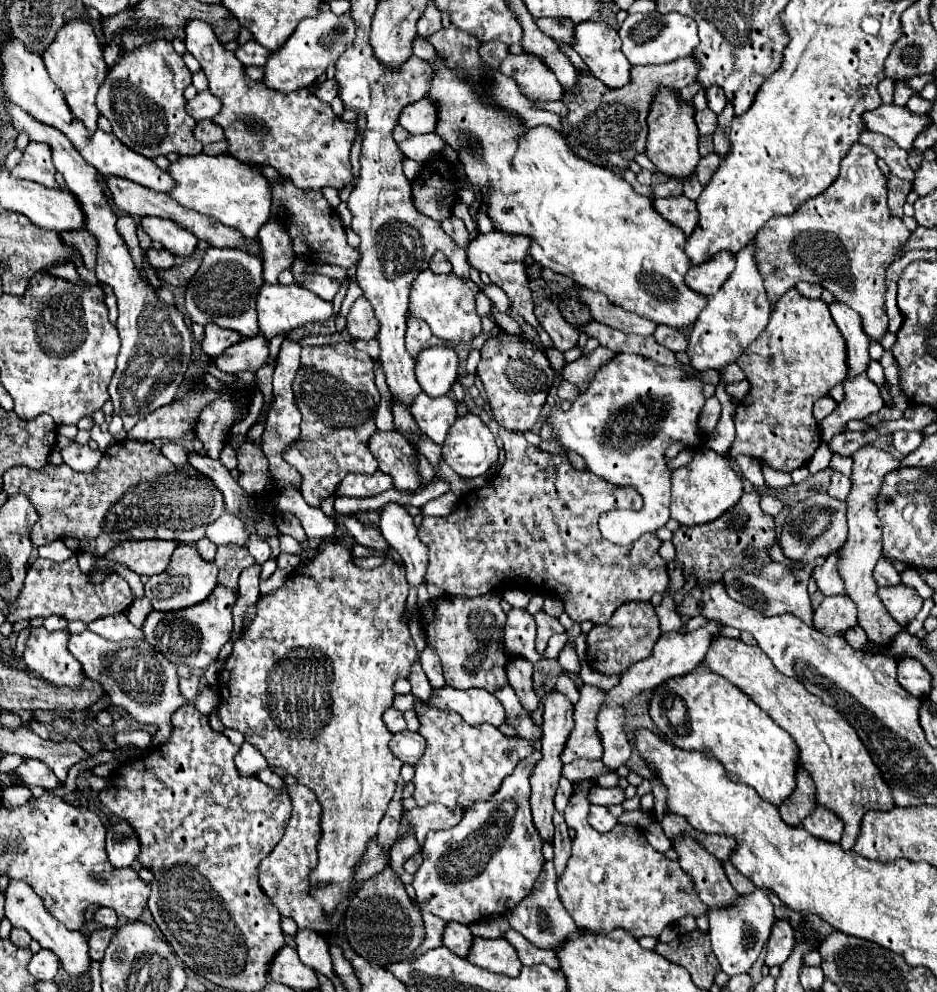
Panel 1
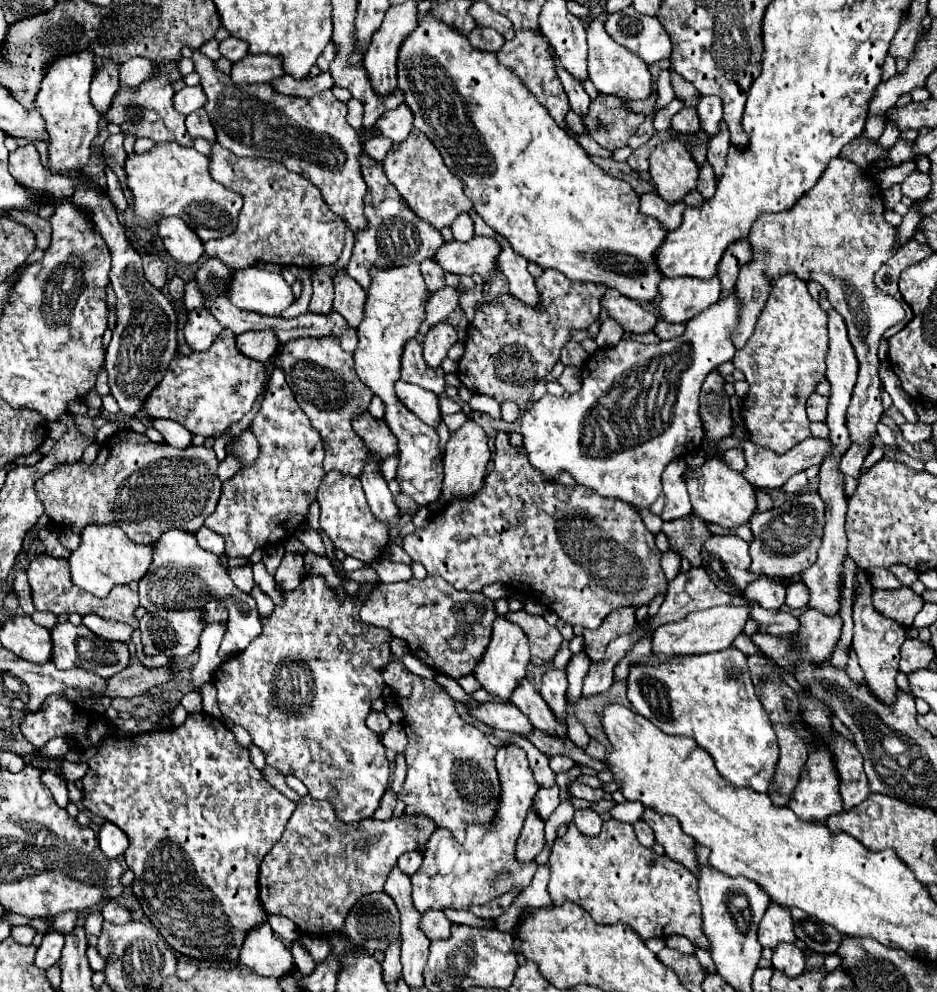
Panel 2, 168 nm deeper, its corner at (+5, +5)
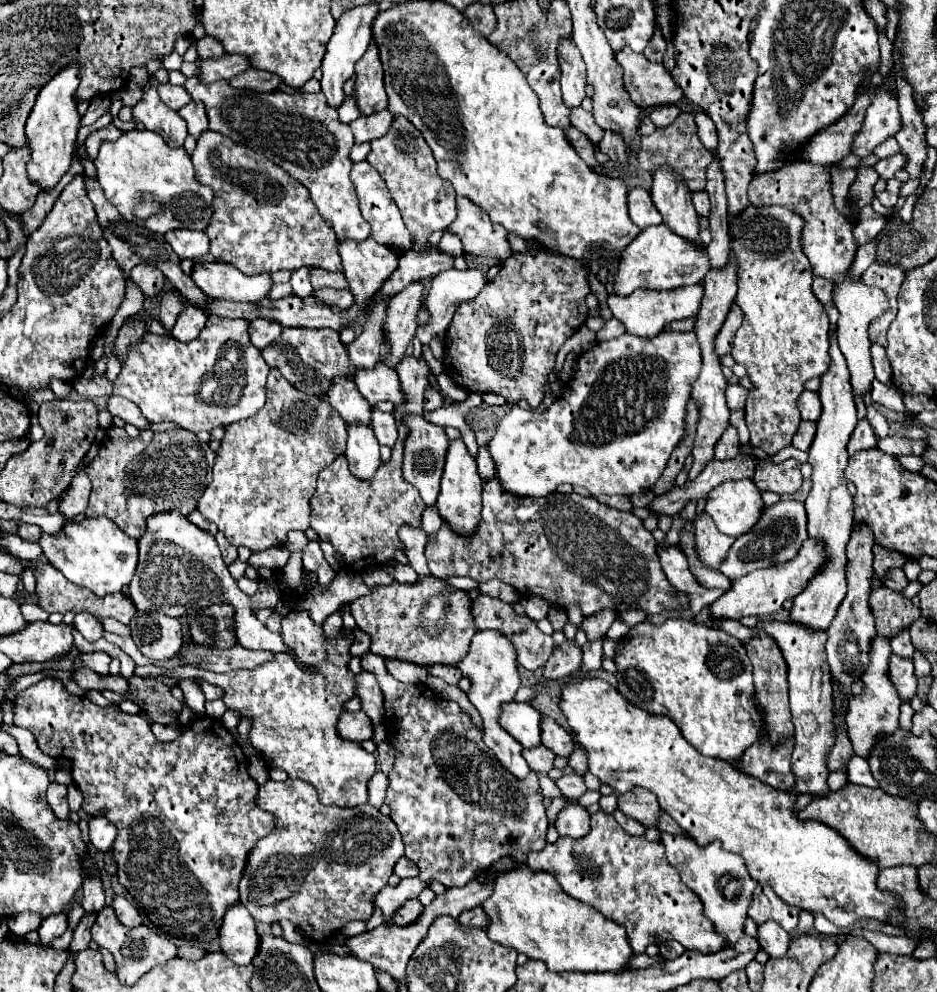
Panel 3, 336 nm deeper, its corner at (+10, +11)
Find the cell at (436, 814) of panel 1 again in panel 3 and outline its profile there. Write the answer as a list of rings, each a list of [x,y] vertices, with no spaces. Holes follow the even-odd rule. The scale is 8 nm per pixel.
[[[292,778],[284,782],[268,780],[262,784],[256,794],[256,804],[258,808],[274,814],[276,826],[250,850],[244,876],[240,880],[240,904],[248,908],[252,918],[268,924],[286,918],[312,942],[322,942],[352,920],[368,922],[374,912],[374,898],[378,890],[386,886],[394,864],[400,856],[404,856],[404,844],[396,824],[370,804],[356,808],[322,806],[318,792],[310,786],[310,782]]]

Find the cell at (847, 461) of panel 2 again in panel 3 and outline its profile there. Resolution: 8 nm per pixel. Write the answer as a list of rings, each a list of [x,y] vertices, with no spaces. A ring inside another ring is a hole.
[[[862,418],[862,420],[856,424],[854,432],[852,432],[852,438],[850,438],[850,442],[847,444],[847,451],[850,452],[850,454],[854,454],[854,452],[858,452],[858,450],[866,450],[866,448],[876,446],[876,442],[878,442],[878,440],[876,440],[876,434],[874,434],[868,418]]]

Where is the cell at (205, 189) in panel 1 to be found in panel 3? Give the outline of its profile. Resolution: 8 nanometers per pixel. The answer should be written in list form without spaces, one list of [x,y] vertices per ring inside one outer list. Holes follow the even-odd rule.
[[[130,130],[124,132],[118,140],[104,140],[100,144],[98,156],[94,158],[98,182],[104,188],[108,202],[116,206],[122,218],[132,220],[132,206],[140,200],[144,192],[154,194],[158,202],[164,204],[164,210],[158,216],[142,222],[144,228],[166,234],[168,230],[188,228],[188,230],[206,230],[212,216],[212,190],[202,186],[194,178],[194,166],[184,148],[170,148],[162,136],[148,130]]]

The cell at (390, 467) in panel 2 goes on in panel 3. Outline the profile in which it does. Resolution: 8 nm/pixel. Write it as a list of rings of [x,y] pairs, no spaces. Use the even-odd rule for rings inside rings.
[[[372,410],[372,424],[370,424],[374,430],[376,430],[376,436],[378,436],[378,442],[380,444],[386,444],[386,446],[394,446],[396,438],[398,438],[398,430],[396,430],[396,420],[390,412],[380,412],[380,410]]]

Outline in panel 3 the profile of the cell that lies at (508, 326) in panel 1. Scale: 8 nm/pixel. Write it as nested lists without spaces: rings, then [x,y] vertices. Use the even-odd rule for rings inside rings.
[[[414,282],[406,286],[400,294],[392,298],[388,304],[388,316],[386,316],[386,342],[390,342],[390,354],[382,358],[382,364],[388,364],[390,368],[396,368],[402,356],[406,354],[406,348],[416,332],[416,314],[424,302],[422,298],[424,286],[420,282]]]

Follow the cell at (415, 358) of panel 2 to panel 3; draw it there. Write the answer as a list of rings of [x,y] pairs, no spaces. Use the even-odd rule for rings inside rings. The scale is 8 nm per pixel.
[[[404,356],[402,362],[398,364],[396,372],[402,382],[402,392],[406,394],[406,406],[394,408],[400,436],[398,436],[398,442],[392,446],[390,460],[380,464],[374,478],[362,482],[362,480],[354,478],[354,474],[350,474],[346,458],[340,456],[320,472],[318,488],[316,488],[314,496],[310,498],[312,500],[310,508],[312,508],[314,532],[322,540],[328,540],[334,546],[334,550],[342,556],[344,564],[350,566],[350,570],[354,570],[354,572],[364,572],[372,566],[380,566],[380,564],[394,560],[396,550],[400,550],[400,548],[404,550],[404,546],[398,538],[398,528],[402,524],[420,528],[422,512],[426,510],[426,504],[422,502],[418,490],[414,490],[414,486],[410,486],[402,478],[402,450],[404,450],[404,440],[408,436],[408,426],[404,426],[404,416],[424,412],[422,398],[424,398],[424,390],[428,386],[430,368],[422,358],[416,360],[414,356]]]

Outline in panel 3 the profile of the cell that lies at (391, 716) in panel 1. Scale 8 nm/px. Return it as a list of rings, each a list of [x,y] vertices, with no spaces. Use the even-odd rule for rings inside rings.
[[[358,710],[358,712],[342,712],[342,718],[338,720],[338,734],[350,742],[364,742],[372,738],[372,722],[370,718]]]

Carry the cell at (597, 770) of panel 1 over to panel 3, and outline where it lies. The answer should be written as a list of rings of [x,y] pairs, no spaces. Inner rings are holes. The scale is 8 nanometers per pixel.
[[[538,746],[538,748],[530,748],[530,750],[522,750],[522,756],[526,758],[530,770],[534,772],[542,772],[542,774],[548,774],[550,768],[552,768],[552,762],[554,762],[554,754],[550,754],[550,750],[546,750],[544,746]]]

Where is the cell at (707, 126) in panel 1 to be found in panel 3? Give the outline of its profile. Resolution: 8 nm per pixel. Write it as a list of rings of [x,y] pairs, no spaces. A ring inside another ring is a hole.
[[[658,106],[658,108],[654,108],[654,110],[648,112],[648,116],[652,118],[652,122],[654,122],[656,128],[670,126],[676,120],[678,114],[680,114],[678,106]]]

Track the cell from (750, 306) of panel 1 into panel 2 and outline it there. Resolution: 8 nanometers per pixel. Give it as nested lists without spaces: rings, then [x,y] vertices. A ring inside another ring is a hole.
[[[733,288],[727,296],[719,298],[715,304],[711,304],[711,308],[705,308],[703,312],[699,312],[699,316],[693,316],[687,322],[687,330],[683,332],[683,336],[673,338],[673,340],[665,340],[659,344],[641,344],[641,342],[629,342],[629,340],[621,340],[617,346],[613,348],[599,348],[595,354],[591,354],[583,366],[583,386],[579,392],[571,394],[567,400],[565,398],[557,398],[551,394],[545,394],[543,398],[539,398],[535,404],[531,404],[523,418],[521,418],[521,434],[525,438],[523,448],[529,452],[529,460],[531,464],[543,472],[545,478],[555,478],[559,470],[567,470],[573,474],[577,484],[583,484],[587,488],[593,488],[595,492],[599,492],[601,496],[611,496],[611,498],[621,498],[625,502],[631,502],[639,508],[651,508],[651,504],[657,500],[657,496],[661,494],[661,474],[665,470],[665,466],[673,460],[673,458],[681,458],[693,450],[697,450],[703,442],[703,424],[701,424],[701,416],[699,416],[699,392],[703,386],[703,380],[707,378],[707,374],[711,370],[715,370],[719,364],[723,362],[731,362],[733,354],[735,354],[735,344],[731,340],[731,334],[735,332],[735,328],[739,326],[741,320],[741,304],[739,304],[739,296],[737,290]]]

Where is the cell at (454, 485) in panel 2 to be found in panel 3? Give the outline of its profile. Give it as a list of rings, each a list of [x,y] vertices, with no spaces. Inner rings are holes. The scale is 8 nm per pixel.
[[[452,440],[450,442],[450,452],[446,454],[446,466],[444,466],[444,476],[442,476],[442,488],[440,496],[436,502],[440,518],[452,526],[452,530],[460,536],[468,536],[476,532],[480,524],[480,510],[482,510],[482,480],[478,476],[476,460],[468,454],[466,446],[462,440]]]

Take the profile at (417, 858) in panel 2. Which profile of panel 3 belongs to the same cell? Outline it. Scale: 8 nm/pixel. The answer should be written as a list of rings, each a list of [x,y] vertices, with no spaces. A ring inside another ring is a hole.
[[[402,856],[394,866],[394,874],[400,878],[414,878],[414,876],[418,876],[418,866],[414,866],[414,862],[410,862],[408,858]]]

